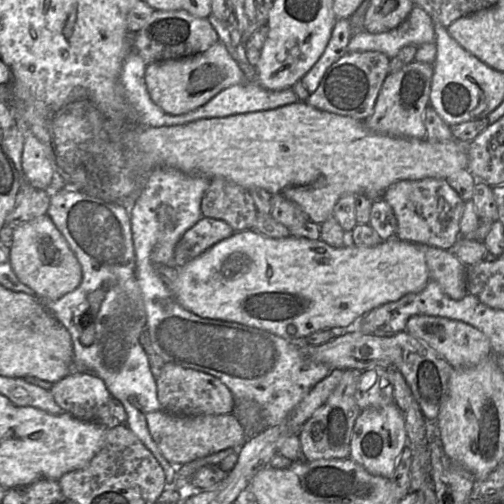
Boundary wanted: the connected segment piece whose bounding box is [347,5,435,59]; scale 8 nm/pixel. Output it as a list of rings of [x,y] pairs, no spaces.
[[[415,5],[405,21],[390,31],[378,34],[361,31],[354,34],[347,50],[379,51],[392,59],[405,46],[420,46],[425,43],[435,43],[434,23],[421,6]]]

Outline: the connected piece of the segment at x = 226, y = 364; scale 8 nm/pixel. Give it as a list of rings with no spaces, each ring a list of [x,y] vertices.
[[[159,167],[156,168],[148,177],[145,187],[138,194],[133,206],[129,210],[129,213],[122,204],[109,202],[86,192],[66,189],[51,194],[50,205],[47,212],[47,215],[51,218],[57,229],[64,236],[69,247],[75,254],[82,269],[82,281],[73,291],[52,302],[44,302],[44,306],[46,310],[53,315],[57,321],[59,321],[69,332],[73,345],[73,360],[75,362],[75,366],[77,368],[83,368],[86,372],[93,373],[102,379],[112,397],[121,402],[127,414],[125,425],[153,454],[163,469],[165,479],[168,484],[173,482],[177,466],[168,462],[161,454],[149,433],[146,422],[146,415],[150,412],[162,409],[162,406],[157,399],[156,379],[151,372],[148,356],[140,342],[140,337],[144,329],[146,329],[149,334],[149,338],[155,353],[160,356],[165,363],[172,363],[185,368],[202,371],[216,377],[230,390],[234,398],[234,408],[236,403],[239,401],[250,401],[254,403],[259,410],[261,429],[267,426],[278,425],[285,421],[288,413],[301,401],[301,399],[311,390],[311,388],[320,380],[325,378],[331,370],[331,368],[326,364],[315,362],[303,355],[303,347],[308,345],[303,340],[290,341],[255,327],[235,322],[202,318],[181,306],[176,300],[173,292],[165,286],[158,274],[157,268],[161,265],[169,266],[172,264],[172,253],[175,245],[188,229],[193,227],[201,218],[204,217],[201,212],[201,201],[210,183],[211,179],[202,175],[189,174],[173,168]]]

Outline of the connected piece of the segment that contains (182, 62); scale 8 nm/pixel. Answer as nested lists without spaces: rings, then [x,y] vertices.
[[[220,41],[208,50],[192,56],[147,65],[145,82],[152,101],[169,115],[188,113],[230,86],[251,83]]]

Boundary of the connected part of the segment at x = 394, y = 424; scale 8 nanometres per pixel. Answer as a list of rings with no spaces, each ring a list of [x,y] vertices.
[[[395,403],[383,408],[367,408],[361,410],[353,426],[349,458],[370,474],[390,478],[403,449],[408,445],[404,415]]]

